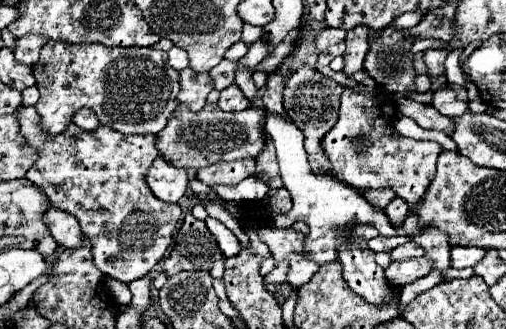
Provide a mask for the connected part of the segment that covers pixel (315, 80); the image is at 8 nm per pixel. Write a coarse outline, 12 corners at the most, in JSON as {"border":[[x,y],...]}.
{"border":[[315,67],[285,83],[285,113],[301,125],[313,169],[329,173],[321,135],[337,121],[341,85]]}

